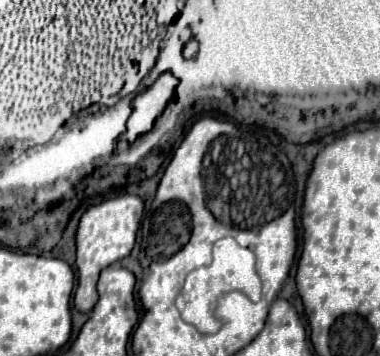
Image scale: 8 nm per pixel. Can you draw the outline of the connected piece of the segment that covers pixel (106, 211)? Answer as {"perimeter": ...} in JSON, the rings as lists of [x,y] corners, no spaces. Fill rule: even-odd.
{"perimeter":[[[121,195],[109,201],[103,201],[99,205],[89,207],[79,223],[77,229],[77,273],[79,273],[79,285],[75,291],[75,309],[81,313],[91,313],[95,303],[99,301],[97,295],[97,281],[99,273],[127,257],[135,245],[137,229],[143,217],[145,203],[139,195]]]}

